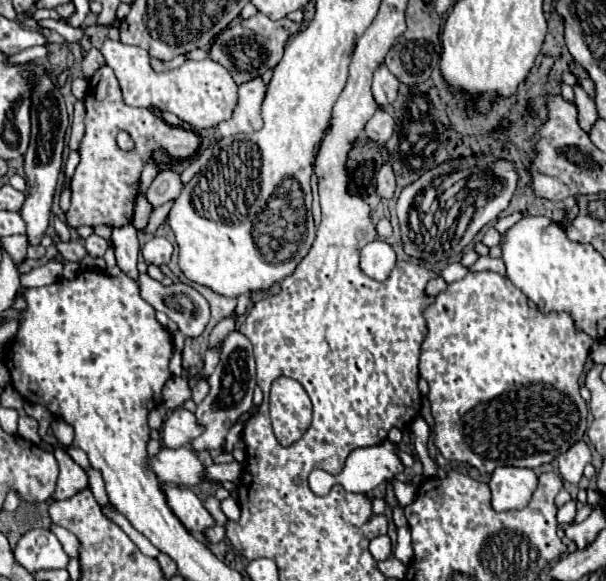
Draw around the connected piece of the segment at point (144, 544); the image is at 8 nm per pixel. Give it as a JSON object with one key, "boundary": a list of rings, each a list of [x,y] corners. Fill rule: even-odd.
{"boundary":[[[102,508],[102,512],[104,512],[110,520],[114,520],[114,522],[116,522],[116,524],[118,524],[118,526],[120,526],[128,536],[130,536],[130,540],[132,540],[132,542],[134,542],[134,544],[136,544],[136,546],[138,546],[146,556],[152,556],[152,558],[158,556],[160,550],[158,550],[156,546],[152,546],[150,540],[148,540],[146,536],[142,536],[142,534],[140,534],[140,532],[138,532],[138,530],[136,530],[136,528],[134,528],[134,526],[132,526],[124,516],[122,516],[122,514],[118,514],[118,512],[112,510],[112,508]]]}

